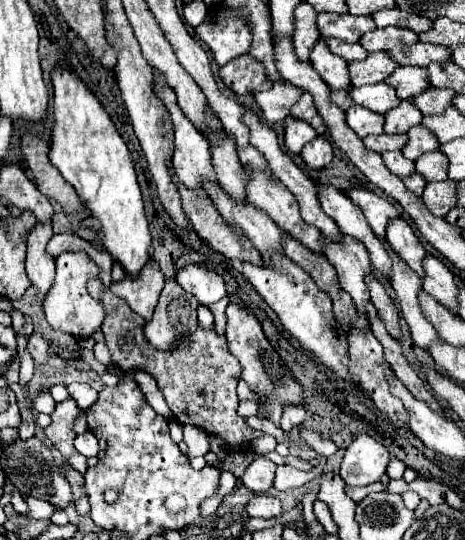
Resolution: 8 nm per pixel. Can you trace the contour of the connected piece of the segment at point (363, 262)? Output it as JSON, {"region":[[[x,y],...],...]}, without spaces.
{"region":[[[342,234],[338,242],[332,242],[322,236],[324,256],[328,262],[336,268],[340,286],[352,296],[358,312],[366,314],[366,302],[370,300],[370,294],[366,292],[364,276],[370,274],[370,258],[362,242]]]}

